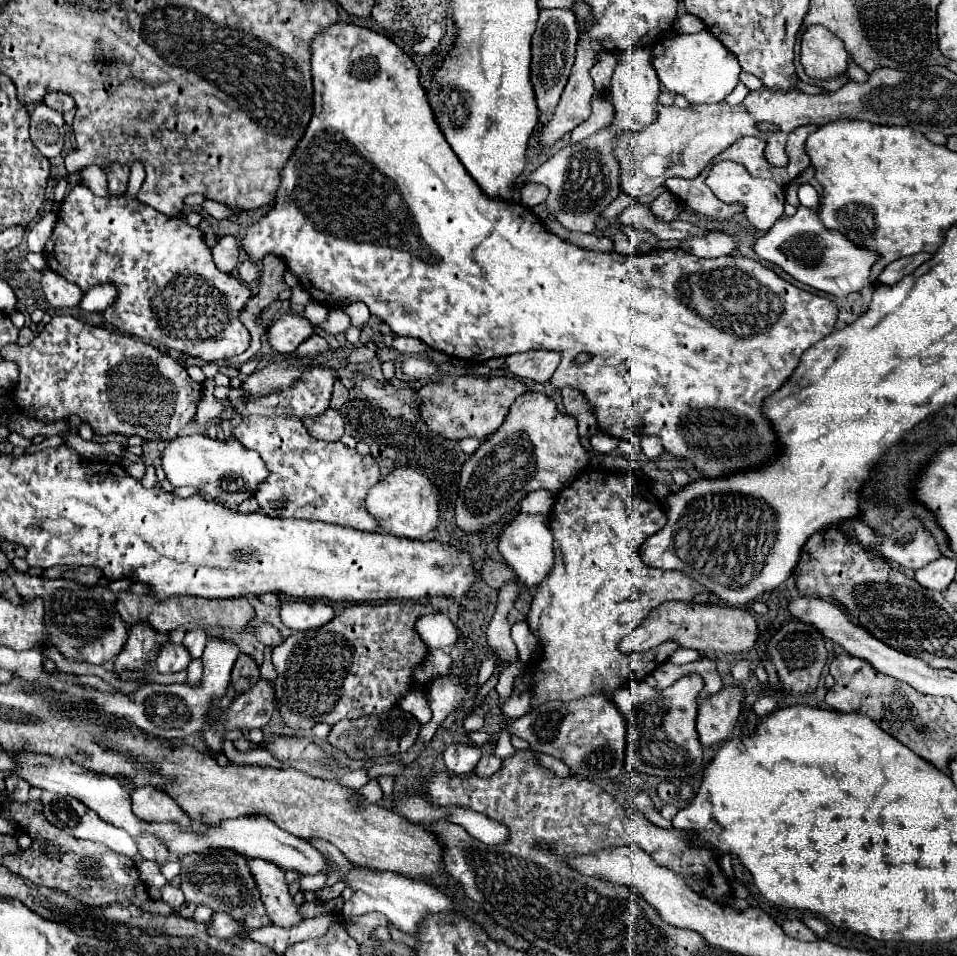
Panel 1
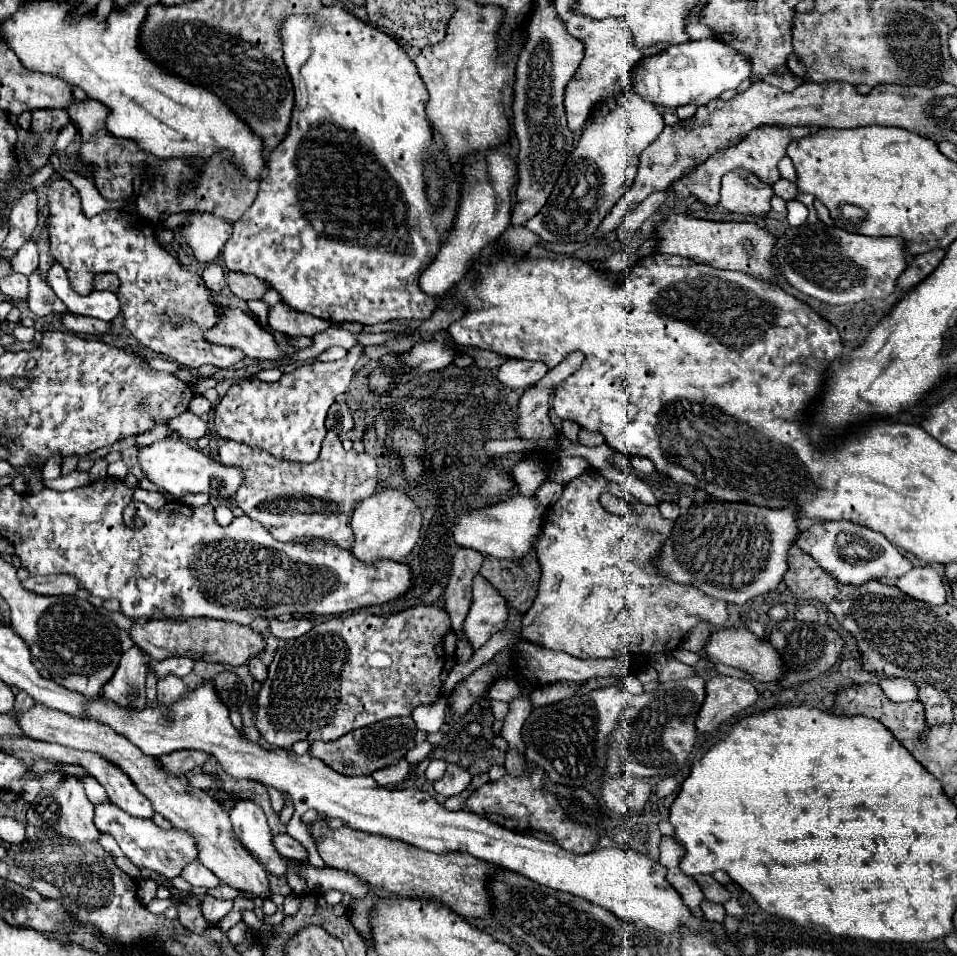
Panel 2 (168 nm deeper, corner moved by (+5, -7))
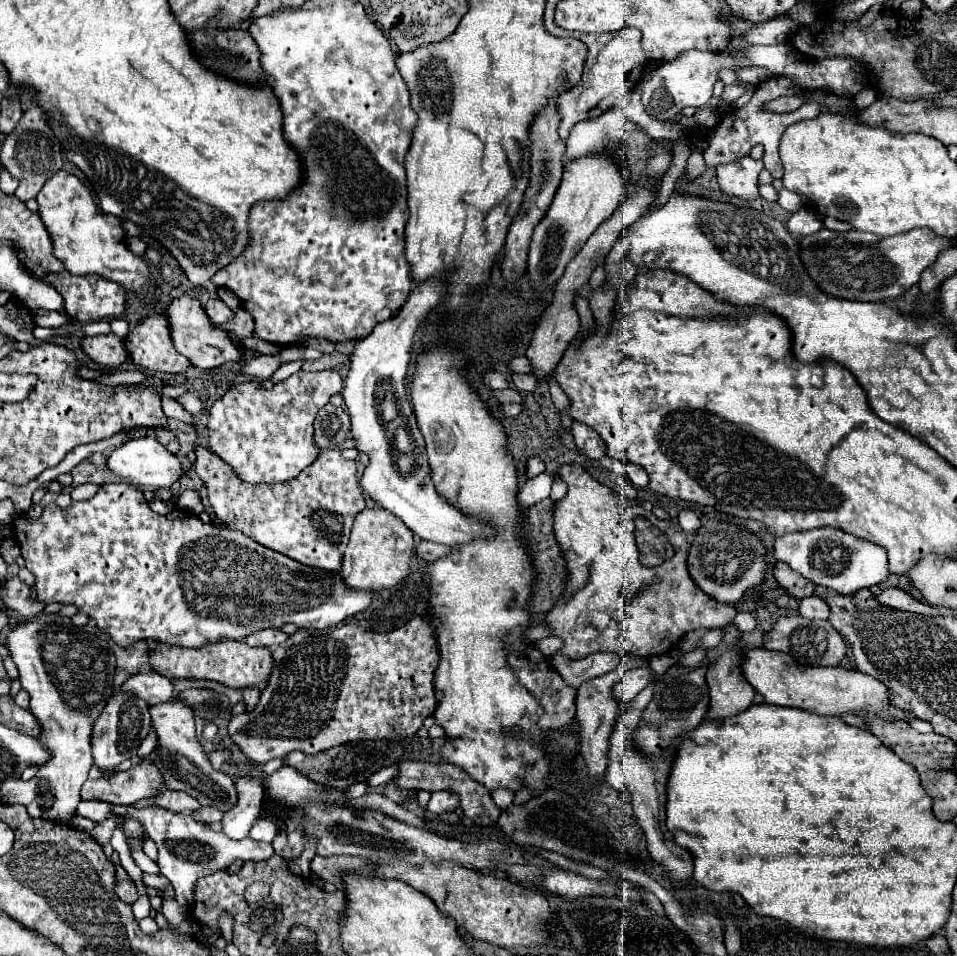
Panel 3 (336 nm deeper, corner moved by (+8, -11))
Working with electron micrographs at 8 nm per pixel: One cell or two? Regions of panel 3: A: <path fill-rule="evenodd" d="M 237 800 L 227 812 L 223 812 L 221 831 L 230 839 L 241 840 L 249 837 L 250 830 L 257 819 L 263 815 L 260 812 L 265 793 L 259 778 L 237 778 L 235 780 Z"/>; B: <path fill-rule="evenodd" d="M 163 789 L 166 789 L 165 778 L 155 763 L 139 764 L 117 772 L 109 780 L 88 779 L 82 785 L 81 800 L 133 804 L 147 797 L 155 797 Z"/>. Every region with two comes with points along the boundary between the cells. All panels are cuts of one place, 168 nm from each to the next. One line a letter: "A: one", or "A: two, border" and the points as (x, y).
A: one
B: one

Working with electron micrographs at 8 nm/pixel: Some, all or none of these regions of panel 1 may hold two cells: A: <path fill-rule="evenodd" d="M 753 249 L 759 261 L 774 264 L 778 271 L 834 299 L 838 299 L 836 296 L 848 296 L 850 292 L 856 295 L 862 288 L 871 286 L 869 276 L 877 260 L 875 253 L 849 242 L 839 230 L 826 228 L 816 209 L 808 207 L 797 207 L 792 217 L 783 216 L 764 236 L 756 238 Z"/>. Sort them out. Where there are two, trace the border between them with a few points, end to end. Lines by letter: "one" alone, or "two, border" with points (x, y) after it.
A: one

